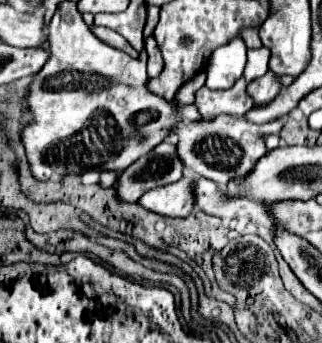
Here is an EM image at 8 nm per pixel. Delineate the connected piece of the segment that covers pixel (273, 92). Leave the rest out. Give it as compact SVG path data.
M270 69L248 85L248 93L254 97L256 103L268 103L280 93L280 89L282 89L282 83L278 81L278 75Z

